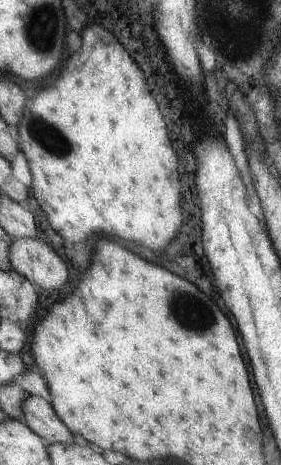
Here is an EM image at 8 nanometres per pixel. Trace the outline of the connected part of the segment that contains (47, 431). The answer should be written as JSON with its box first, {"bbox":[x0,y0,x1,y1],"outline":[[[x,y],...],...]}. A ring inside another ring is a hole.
{"bbox":[22,395,74,445],"outline":[[[28,395],[23,402],[22,420],[48,445],[74,443],[71,430],[60,420],[53,406],[39,395]]]}

